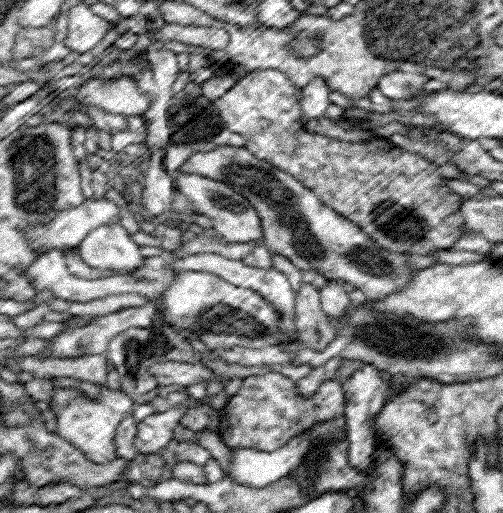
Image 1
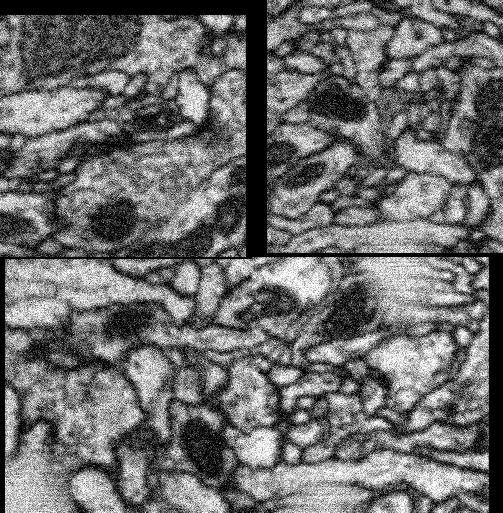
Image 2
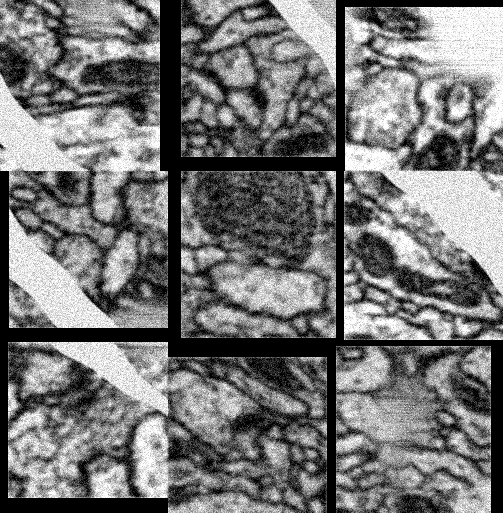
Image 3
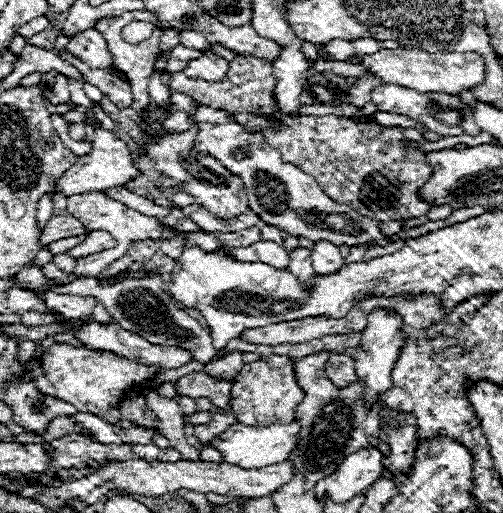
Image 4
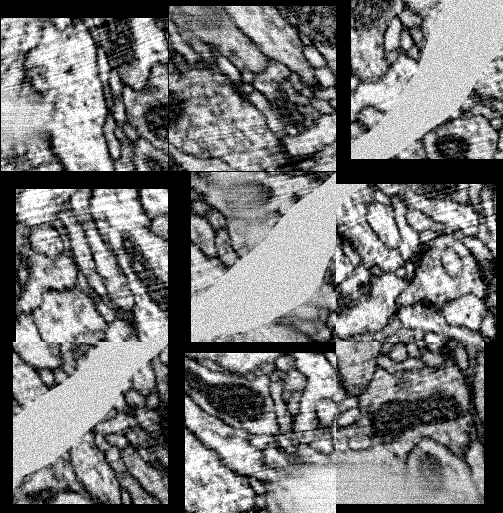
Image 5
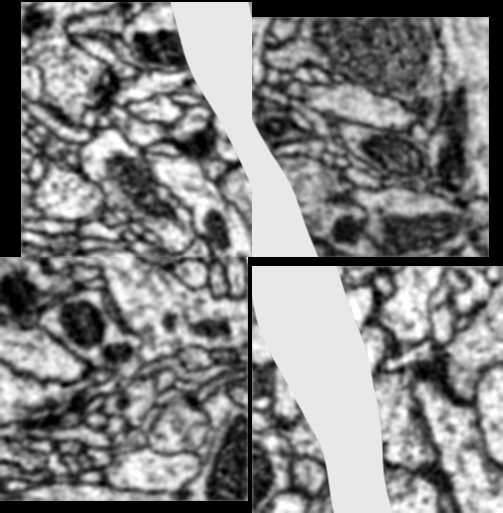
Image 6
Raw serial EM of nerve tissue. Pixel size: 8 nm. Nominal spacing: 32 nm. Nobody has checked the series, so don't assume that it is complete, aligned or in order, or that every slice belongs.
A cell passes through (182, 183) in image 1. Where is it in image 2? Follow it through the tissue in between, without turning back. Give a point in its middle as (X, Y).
(299, 188)

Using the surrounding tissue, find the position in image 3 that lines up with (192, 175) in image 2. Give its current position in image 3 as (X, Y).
(414, 218)

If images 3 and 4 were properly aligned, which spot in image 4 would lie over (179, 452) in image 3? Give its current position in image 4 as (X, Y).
(70, 429)

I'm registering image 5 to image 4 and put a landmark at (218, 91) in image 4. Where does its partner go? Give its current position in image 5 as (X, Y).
(363, 231)

